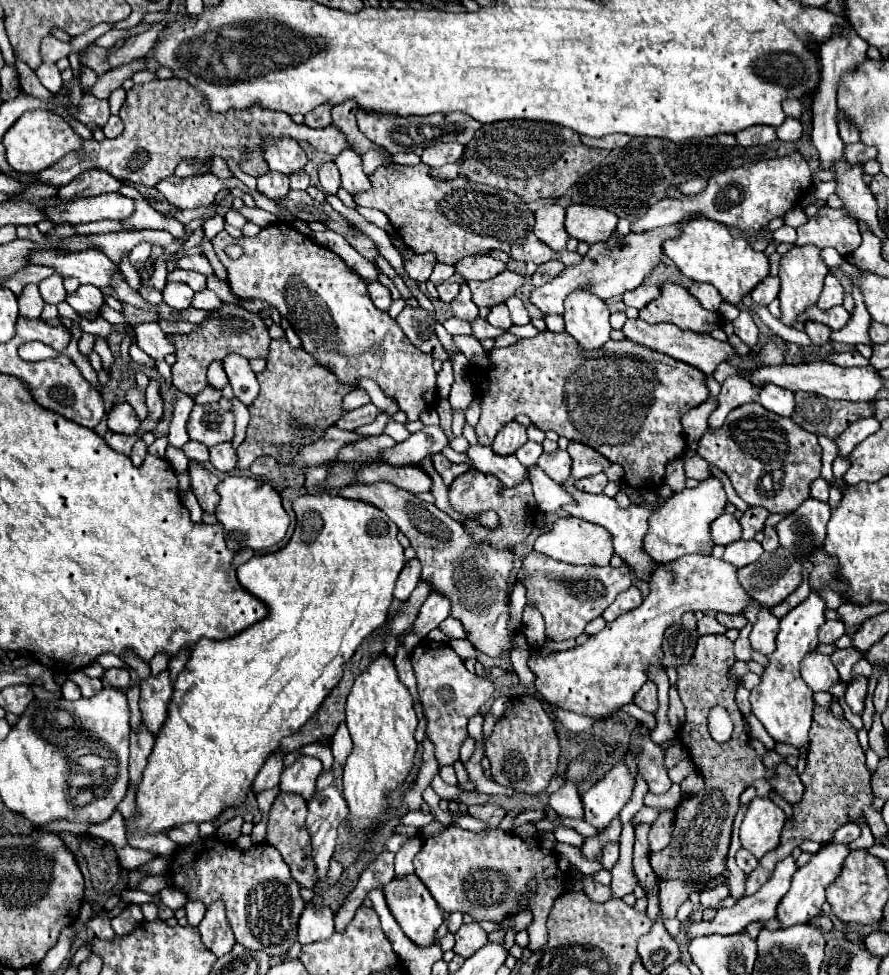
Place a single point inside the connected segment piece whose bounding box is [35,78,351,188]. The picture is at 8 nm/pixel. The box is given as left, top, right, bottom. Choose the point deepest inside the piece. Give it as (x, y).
(165, 120)

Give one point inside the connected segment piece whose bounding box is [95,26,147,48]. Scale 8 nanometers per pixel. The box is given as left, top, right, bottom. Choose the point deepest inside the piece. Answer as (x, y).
(107, 40)

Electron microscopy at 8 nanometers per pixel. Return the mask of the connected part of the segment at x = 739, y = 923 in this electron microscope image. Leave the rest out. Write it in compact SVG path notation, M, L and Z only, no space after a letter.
M793 856L783 858L783 860L777 864L771 880L769 880L767 884L763 884L763 888L761 888L759 892L755 892L753 896L743 896L743 898L737 902L737 906L733 906L733 908L719 910L719 912L715 914L715 918L709 920L709 922L707 922L707 920L697 920L697 922L687 924L687 928L685 928L687 938L691 940L691 938L697 938L697 936L707 936L707 934L735 934L735 932L745 930L745 926L747 926L749 922L775 918L775 914L777 914L777 904L779 904L781 898L787 894L789 882L791 882L791 876L793 876L795 870L797 870L795 858L793 858Z

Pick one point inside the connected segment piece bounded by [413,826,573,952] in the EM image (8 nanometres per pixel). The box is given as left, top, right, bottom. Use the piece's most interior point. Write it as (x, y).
(486, 874)

